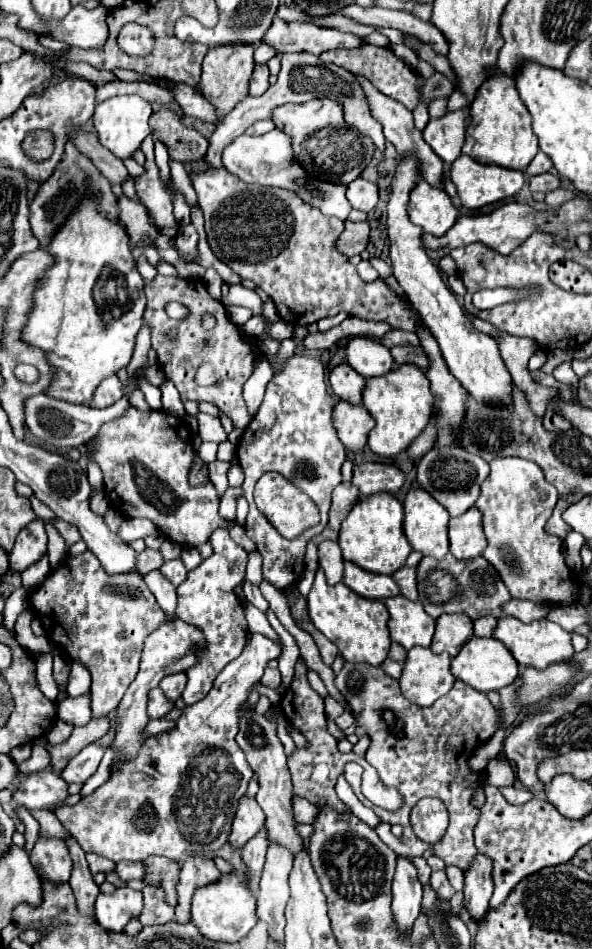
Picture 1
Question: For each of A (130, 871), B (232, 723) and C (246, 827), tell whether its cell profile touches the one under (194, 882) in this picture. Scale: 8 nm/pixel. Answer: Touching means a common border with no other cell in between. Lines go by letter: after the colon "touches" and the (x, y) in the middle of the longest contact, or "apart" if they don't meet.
A: apart
B: touches (193, 855)
C: apart

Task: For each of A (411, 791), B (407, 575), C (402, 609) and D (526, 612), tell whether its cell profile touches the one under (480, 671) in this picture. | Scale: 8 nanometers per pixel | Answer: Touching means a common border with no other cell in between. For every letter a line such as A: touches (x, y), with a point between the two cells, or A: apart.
A: touches (470, 686)
B: apart
C: apart
D: apart

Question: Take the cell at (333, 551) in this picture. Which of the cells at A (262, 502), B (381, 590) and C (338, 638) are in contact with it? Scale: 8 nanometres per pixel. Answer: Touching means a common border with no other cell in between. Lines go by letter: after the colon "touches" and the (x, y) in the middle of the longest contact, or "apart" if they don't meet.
A: apart
B: touches (343, 570)
C: touches (325, 577)

